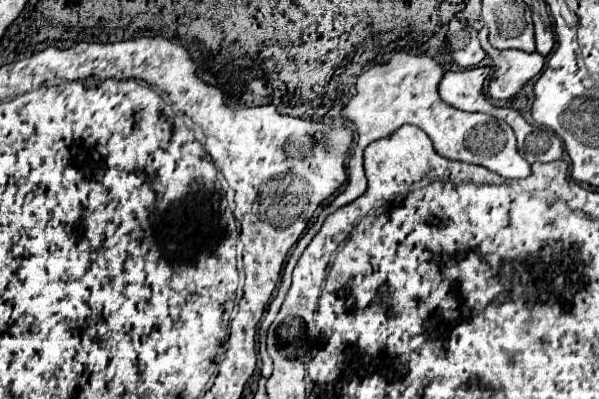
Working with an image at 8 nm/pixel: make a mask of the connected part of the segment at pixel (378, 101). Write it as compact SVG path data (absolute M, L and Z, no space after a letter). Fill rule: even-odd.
M398 53L394 55L388 63L384 65L374 65L368 71L364 71L358 77L356 83L356 95L348 101L348 105L344 107L342 115L346 119L350 119L356 125L358 131L358 143L354 143L352 147L352 155L348 161L348 181L344 185L344 191L328 205L322 209L322 213L318 215L318 219L314 221L314 225L304 233L304 237L298 241L292 257L286 263L286 269L282 273L282 283L276 291L276 297L272 299L268 313L260 325L260 359L262 359L262 367L260 373L262 377L270 377L272 375L272 359L266 351L266 331L268 325L274 321L274 317L280 311L280 305L286 299L286 293L290 289L292 283L292 271L300 259L300 255L304 253L304 249L310 245L310 241L314 239L314 235L320 231L324 219L334 213L338 207L358 199L364 191L366 191L366 175L364 175L364 163L362 163L362 153L364 149L382 137L388 137L390 133L394 133L400 125L410 123L410 125L418 125L434 143L434 149L438 155L446 157L446 159L454 159L454 161L464 161L464 163L474 163L474 165L482 165L490 171L496 171L498 175L506 177L506 179L522 179L528 177L530 173L530 165L520 157L520 153L516 151L516 137L512 133L512 127L506 125L504 121L486 115L486 113L466 113L460 109L454 109L450 105L446 105L440 95L438 95L438 83L444 75L442 65L438 65L432 57L426 55L408 55L408 53Z

